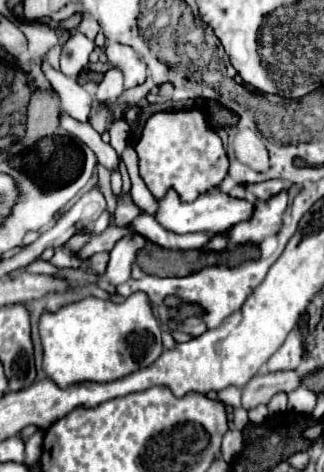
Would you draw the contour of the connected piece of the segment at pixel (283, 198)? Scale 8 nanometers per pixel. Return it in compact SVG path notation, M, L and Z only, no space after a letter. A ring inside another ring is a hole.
M280 192L278 196L272 196L266 202L258 200L252 220L234 226L230 234L232 244L242 244L242 246L260 244L264 238L278 234L282 228L282 216L286 212L286 204L288 204L286 192Z

